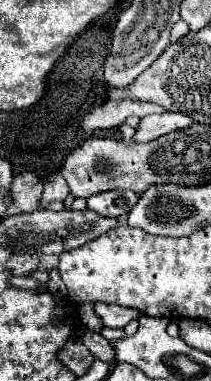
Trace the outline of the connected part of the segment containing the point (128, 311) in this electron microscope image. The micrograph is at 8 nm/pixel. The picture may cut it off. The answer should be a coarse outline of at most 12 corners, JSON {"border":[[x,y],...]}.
{"border":[[96,302],[104,326],[126,326],[144,316],[134,308]]}

